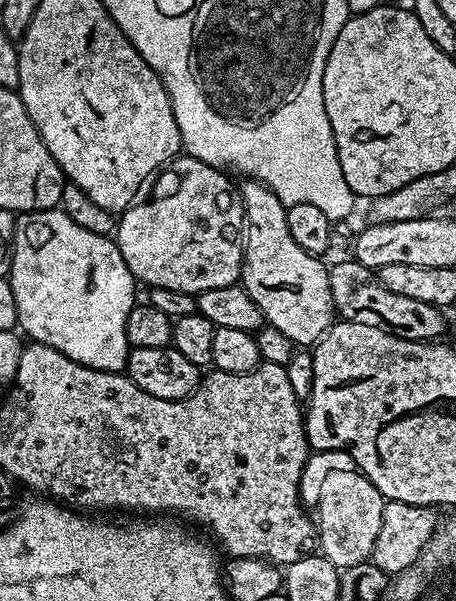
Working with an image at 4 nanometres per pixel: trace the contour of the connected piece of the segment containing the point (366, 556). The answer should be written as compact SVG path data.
M349 467L338 468L330 472L318 484L318 516L316 515L316 540L322 548L321 555L328 558L338 569L351 568L357 564L367 563L374 555L376 534L380 534L380 518L382 517L383 496L372 486L367 476Z

